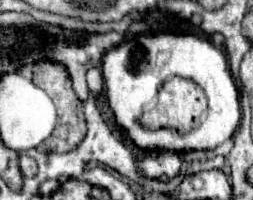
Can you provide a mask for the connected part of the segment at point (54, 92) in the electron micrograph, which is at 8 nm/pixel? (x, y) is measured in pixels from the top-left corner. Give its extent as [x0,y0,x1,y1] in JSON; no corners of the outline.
[32,62,86,152]

